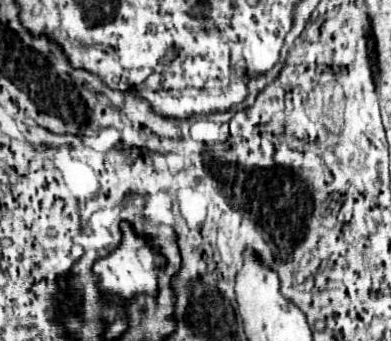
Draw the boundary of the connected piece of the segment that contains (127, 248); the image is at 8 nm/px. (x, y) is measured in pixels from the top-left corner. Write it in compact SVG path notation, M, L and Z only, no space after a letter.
M121 223L121 231L123 231L123 241L119 245L119 249L115 249L111 255L107 255L105 259L95 263L95 273L101 279L101 289L113 295L121 295L121 297L133 297L133 295L155 295L157 293L157 277L161 273L161 265L165 263L163 257L159 257L155 251L155 265L151 271L145 271L137 259L137 249L147 245L147 237L137 235L127 223Z

